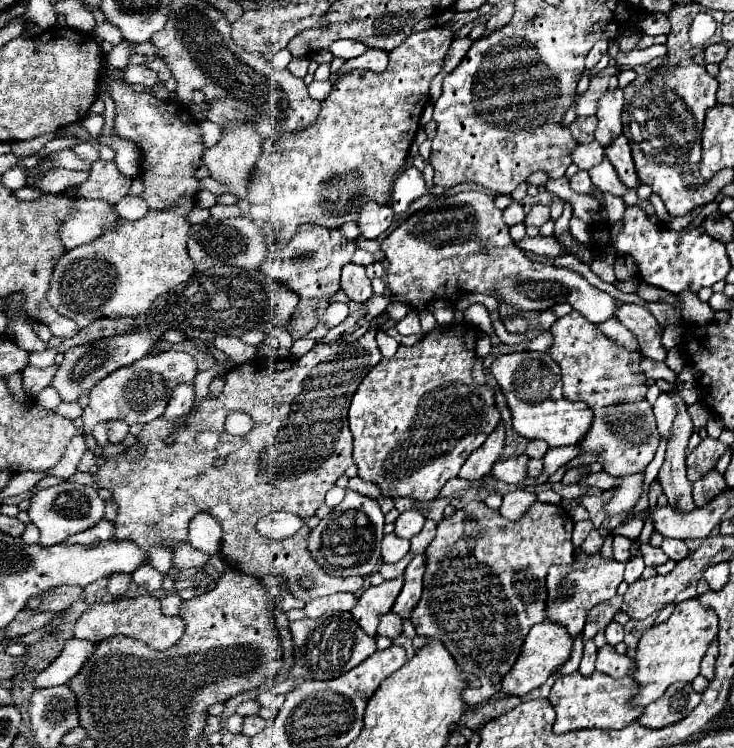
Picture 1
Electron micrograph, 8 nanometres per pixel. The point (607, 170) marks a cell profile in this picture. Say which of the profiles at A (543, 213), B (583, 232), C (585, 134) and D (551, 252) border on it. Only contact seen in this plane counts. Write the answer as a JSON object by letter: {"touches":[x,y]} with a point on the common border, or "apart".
{"A":"apart","B":"apart","C":"apart","D":"apart"}

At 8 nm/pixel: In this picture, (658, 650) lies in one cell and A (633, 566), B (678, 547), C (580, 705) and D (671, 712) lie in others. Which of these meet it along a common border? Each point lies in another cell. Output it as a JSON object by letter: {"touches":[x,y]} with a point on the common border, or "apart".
{"A":"apart","B":"apart","C":{"touches":[634,695]},"D":{"touches":[666,690]}}

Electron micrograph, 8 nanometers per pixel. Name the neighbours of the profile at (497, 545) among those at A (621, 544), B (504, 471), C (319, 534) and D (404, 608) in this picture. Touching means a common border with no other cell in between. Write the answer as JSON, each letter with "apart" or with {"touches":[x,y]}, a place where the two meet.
{"A":"apart","B":"apart","C":"apart","D":{"touches":[422,584]}}

